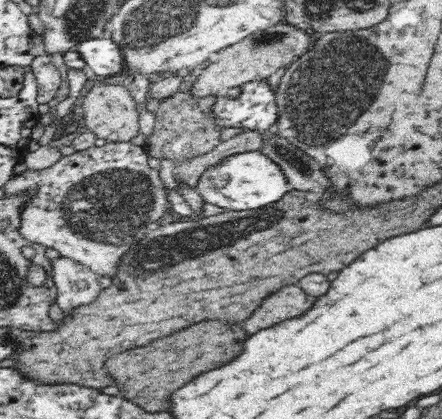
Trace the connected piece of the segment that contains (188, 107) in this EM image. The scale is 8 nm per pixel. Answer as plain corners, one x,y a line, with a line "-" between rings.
178,92
162,100
155,110
155,128
146,139
145,149
151,158
167,158
176,164
211,152
221,142
221,127
213,115
219,94
199,98
189,92

